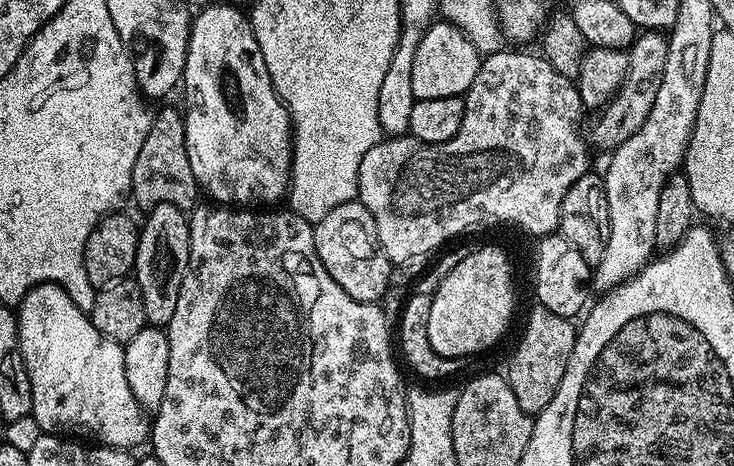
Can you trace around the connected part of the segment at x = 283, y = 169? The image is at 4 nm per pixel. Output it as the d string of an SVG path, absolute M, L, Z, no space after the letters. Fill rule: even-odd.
M212 4L200 13L192 16L192 29L186 50L186 66L184 67L184 129L186 130L186 150L190 158L190 170L194 170L194 178L201 189L204 188L213 196L213 201L224 206L256 206L261 200L261 205L272 206L275 200L283 201L290 187L292 178L292 120L288 117L288 108L280 101L276 87L272 85L270 74L266 70L266 62L262 58L262 50L258 46L258 38L252 33L252 22L247 15L244 16L232 4Z

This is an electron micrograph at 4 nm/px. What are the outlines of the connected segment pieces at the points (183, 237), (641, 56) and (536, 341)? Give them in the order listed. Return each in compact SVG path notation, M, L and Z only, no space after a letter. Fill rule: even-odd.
M159 204L147 209L148 216L139 225L138 250L134 278L142 290L142 310L146 310L148 324L166 326L174 318L182 278L190 262L190 230L185 209L169 204Z
M644 30L637 35L632 47L627 49L628 69L622 86L612 95L611 100L595 113L596 121L592 124L592 140L590 136L590 144L593 149L611 150L617 148L619 144L626 142L626 138L630 138L630 134L634 134L638 130L638 126L642 126L642 122L646 122L646 114L650 114L650 106L654 106L654 98L658 95L658 82L662 82L662 70L666 70L667 53L668 38L663 31Z
M539 306L533 309L528 316L528 321L524 324L524 333L521 334L520 341L517 342L516 349L508 360L506 379L510 390L514 390L514 398L518 398L518 406L522 406L522 410L528 416L535 418L542 410L546 410L546 406L550 406L550 398L558 394L558 385L562 382L562 374L566 374L566 362L570 362L578 328L567 316L559 316Z

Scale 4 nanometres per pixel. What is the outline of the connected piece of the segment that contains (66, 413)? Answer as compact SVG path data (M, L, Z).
M39 284L31 288L20 299L16 329L32 387L32 416L38 422L41 433L71 434L76 438L93 436L97 445L125 450L136 450L143 440L145 443L149 439L149 417L138 406L134 394L130 394L130 385L126 382L122 345L103 336L93 326L91 315L74 306L64 288L58 284Z

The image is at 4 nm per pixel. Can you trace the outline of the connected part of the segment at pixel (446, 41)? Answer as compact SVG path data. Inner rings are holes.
M433 22L430 30L426 30L426 38L418 42L418 50L414 50L414 66L412 67L412 90L417 100L426 98L463 97L474 82L474 74L478 74L482 54L462 34L458 26L447 22Z

